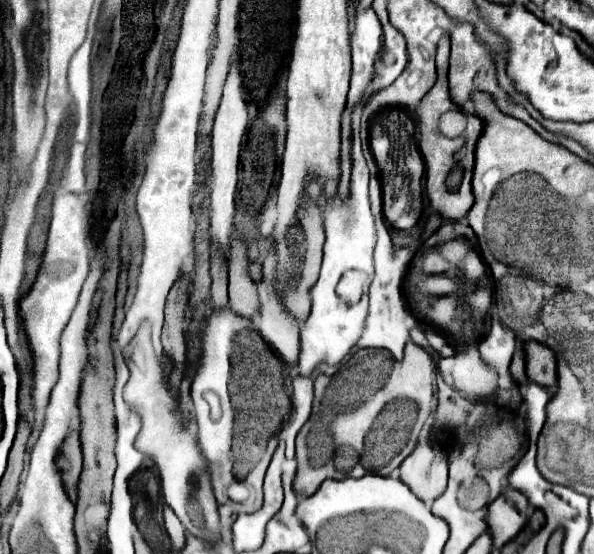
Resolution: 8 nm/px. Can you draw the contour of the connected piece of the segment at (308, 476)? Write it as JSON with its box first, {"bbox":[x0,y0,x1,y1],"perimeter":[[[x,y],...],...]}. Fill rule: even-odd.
{"bbox":[294,457,346,497],"perimeter":[[[298,457],[298,471],[294,479],[294,491],[300,497],[312,495],[324,479],[344,479],[346,475],[340,475],[336,467],[332,467],[332,461],[328,461],[328,467],[312,467],[310,457]]]}

